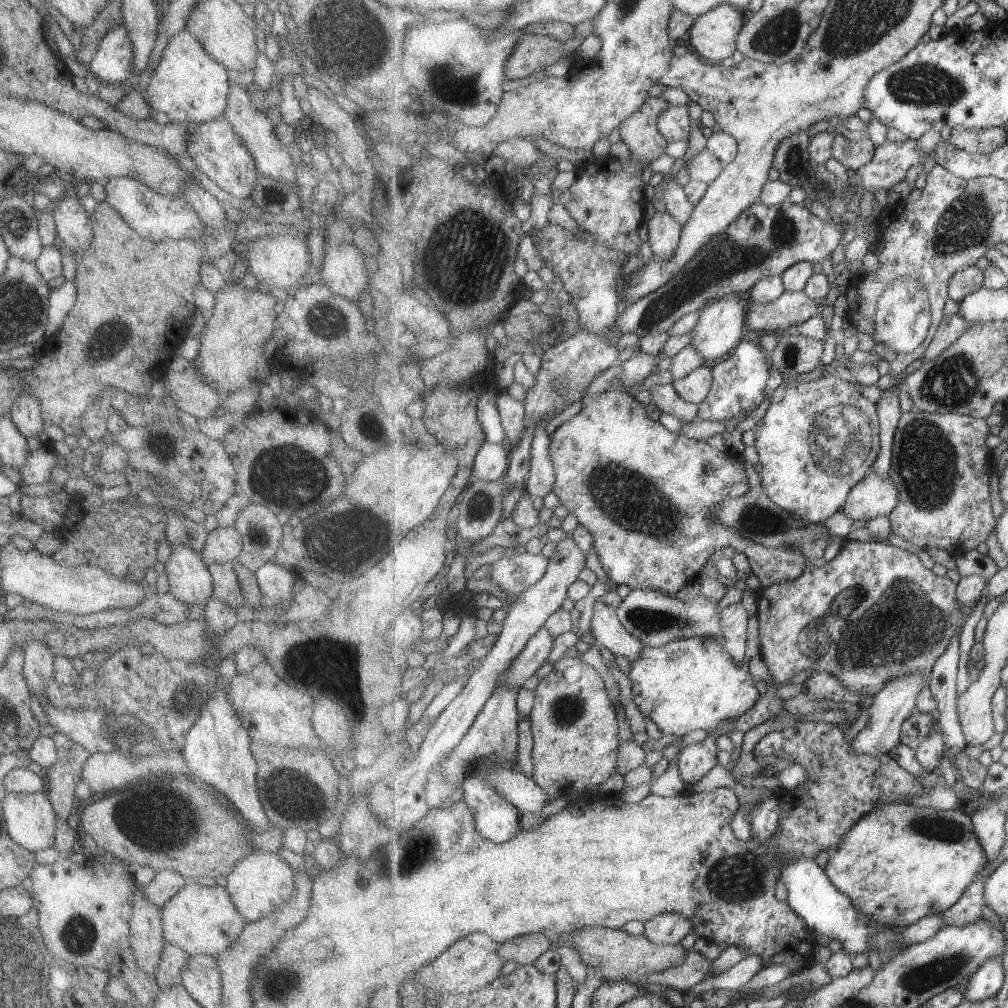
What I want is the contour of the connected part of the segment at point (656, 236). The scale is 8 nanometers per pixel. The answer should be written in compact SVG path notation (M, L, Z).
M668 210L656 211L648 223L648 242L660 261L668 261L676 251L682 235L682 224Z

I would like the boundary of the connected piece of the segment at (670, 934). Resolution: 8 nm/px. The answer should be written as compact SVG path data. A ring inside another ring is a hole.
M663 913L646 922L644 935L659 945L679 945L681 939L693 932L689 919L679 913Z

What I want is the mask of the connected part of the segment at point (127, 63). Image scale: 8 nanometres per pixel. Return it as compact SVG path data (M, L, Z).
M122 22L103 35L85 68L105 84L133 81L132 44Z

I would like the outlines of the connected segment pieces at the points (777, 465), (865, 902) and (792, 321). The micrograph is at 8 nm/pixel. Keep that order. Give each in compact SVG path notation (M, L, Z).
M823 374L822 377L803 383L798 380L785 380L779 387L774 390L772 397L769 399L770 405L764 414L764 417L755 423L753 430L756 434L754 448L757 450L761 468L759 476L767 496L779 505L782 509L789 511L795 516L805 520L807 523L821 524L827 519L833 518L834 514L840 513L846 505L850 492L854 486L861 482L863 478L872 472L874 464L878 460L881 446L881 422L878 415L878 406L869 402L859 390L855 390L855 384L845 381L836 375Z
M887 802L849 830L838 850L832 852L825 870L835 886L851 898L872 923L902 930L925 917L943 915L955 906L987 864L986 850L967 809L940 811L909 803Z
M803 290L797 292L785 291L777 300L758 305L748 302L746 312L746 326L748 331L755 335L760 334L783 334L789 327L804 323L810 318L820 314L820 302L807 296Z

